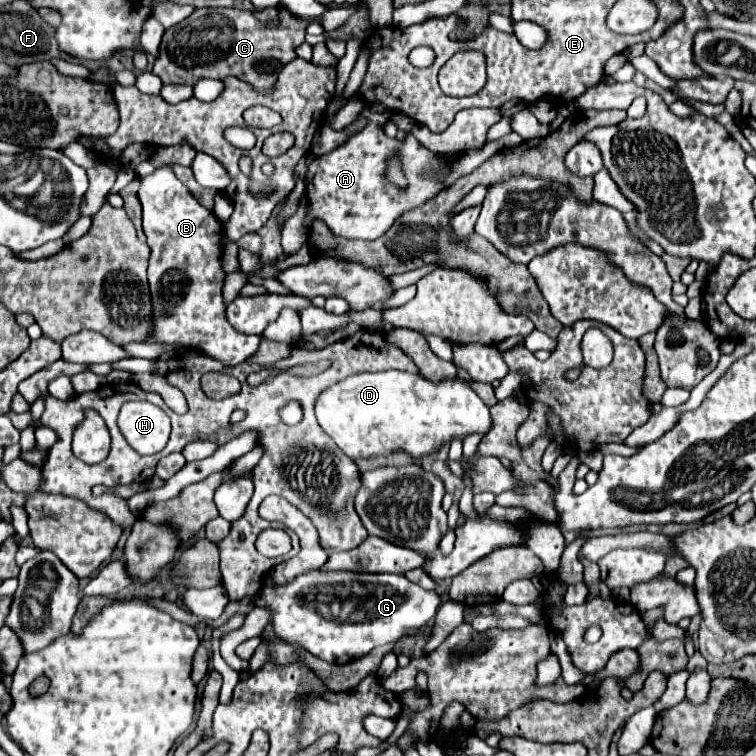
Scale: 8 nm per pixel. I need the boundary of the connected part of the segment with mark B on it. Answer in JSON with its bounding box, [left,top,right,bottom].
[138,167,261,365]

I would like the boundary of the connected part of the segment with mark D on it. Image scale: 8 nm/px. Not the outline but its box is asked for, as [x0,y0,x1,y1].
[314,371,492,457]

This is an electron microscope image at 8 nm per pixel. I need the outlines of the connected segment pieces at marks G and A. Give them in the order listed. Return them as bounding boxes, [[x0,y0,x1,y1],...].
[[256,571,440,665],[304,101,524,239]]

